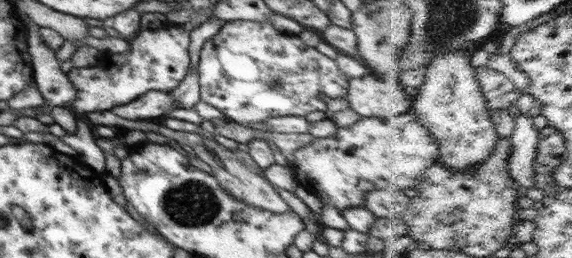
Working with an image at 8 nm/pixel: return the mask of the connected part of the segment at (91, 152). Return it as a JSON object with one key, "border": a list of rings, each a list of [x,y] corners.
{"border":[[[84,119],[77,120],[77,130],[73,135],[65,135],[60,137],[64,144],[68,144],[72,150],[78,152],[80,160],[86,166],[100,174],[106,172],[106,156],[102,153],[102,149],[96,145],[94,137],[92,137],[92,130]]]}

